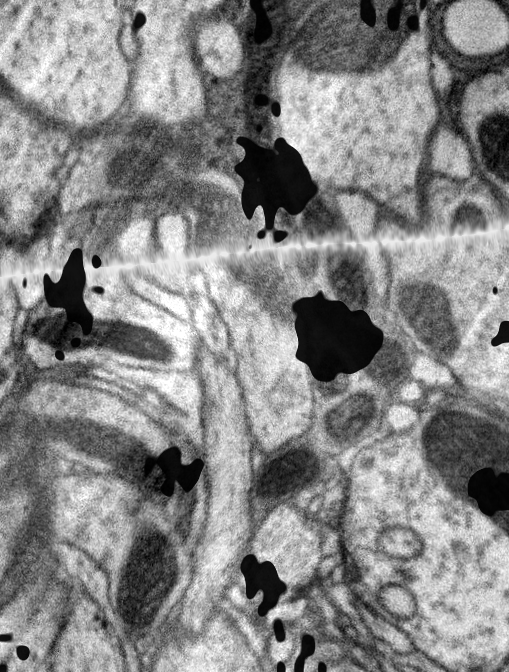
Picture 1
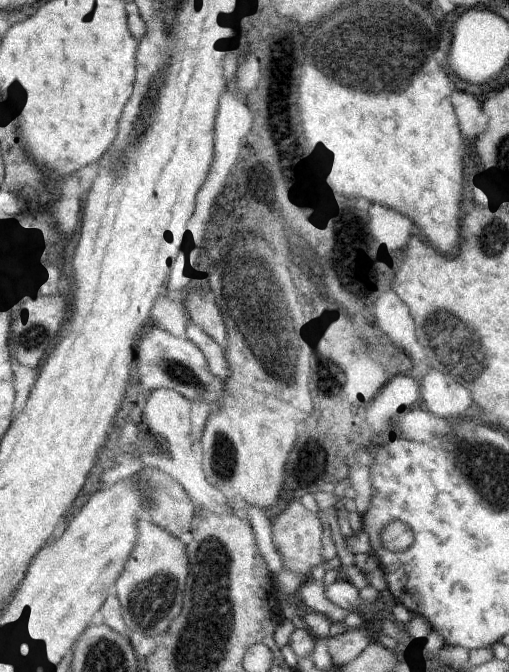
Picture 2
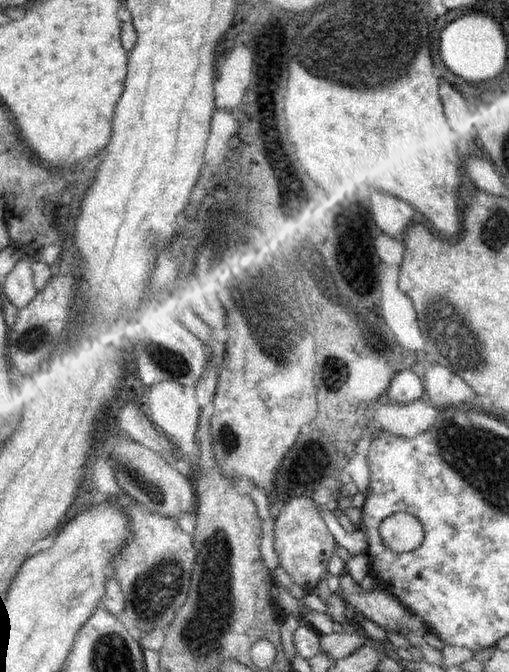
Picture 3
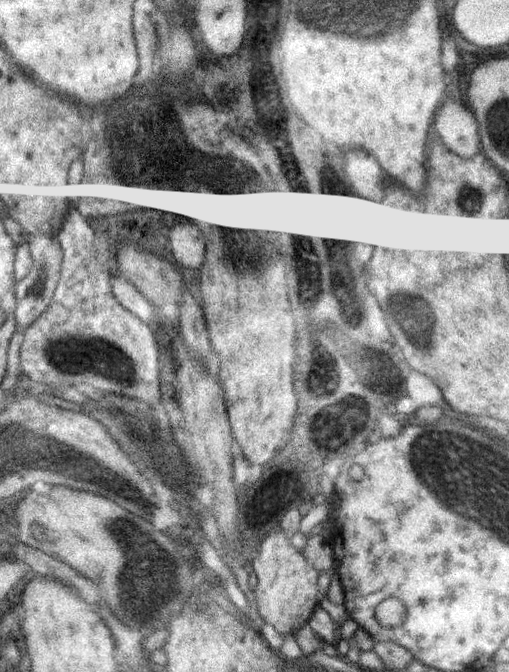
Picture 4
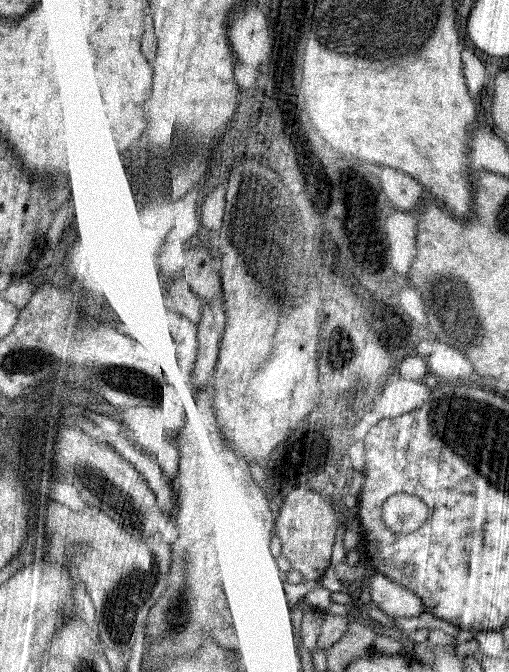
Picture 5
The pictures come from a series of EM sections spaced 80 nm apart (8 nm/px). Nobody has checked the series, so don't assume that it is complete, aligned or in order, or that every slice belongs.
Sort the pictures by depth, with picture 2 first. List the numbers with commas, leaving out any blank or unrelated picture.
2, 3, 5, 1, 4

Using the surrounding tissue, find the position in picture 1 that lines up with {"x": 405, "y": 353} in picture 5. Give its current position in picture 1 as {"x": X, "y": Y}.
{"x": 398, "y": 377}

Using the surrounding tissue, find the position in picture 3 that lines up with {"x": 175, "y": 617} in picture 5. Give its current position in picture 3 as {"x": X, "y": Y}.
{"x": 206, "y": 608}

